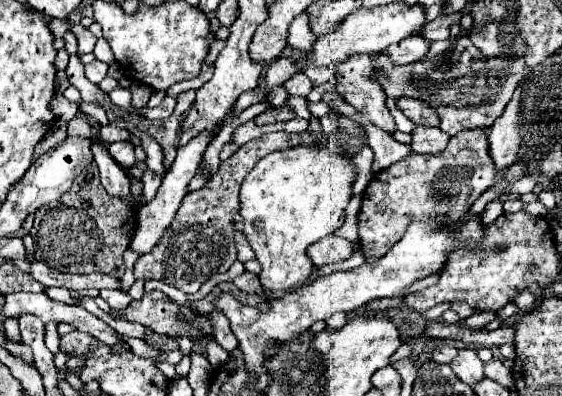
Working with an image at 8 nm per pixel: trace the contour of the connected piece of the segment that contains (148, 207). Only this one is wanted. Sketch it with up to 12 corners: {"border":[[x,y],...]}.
{"border":[[213,133],[177,149],[129,249],[149,253],[171,225]]}

